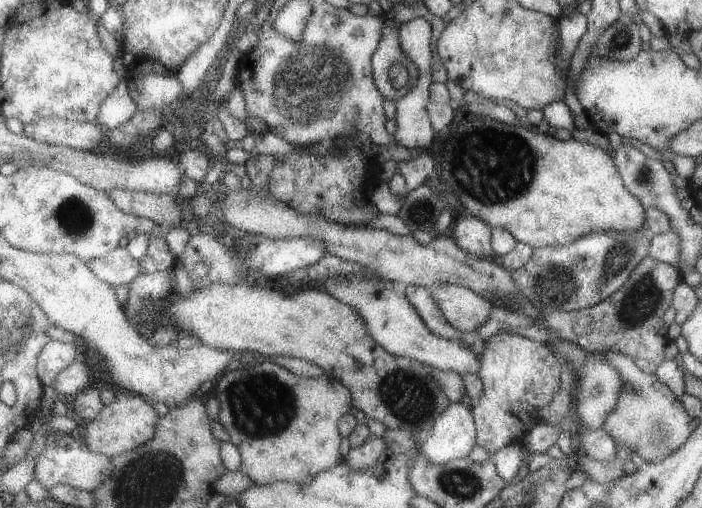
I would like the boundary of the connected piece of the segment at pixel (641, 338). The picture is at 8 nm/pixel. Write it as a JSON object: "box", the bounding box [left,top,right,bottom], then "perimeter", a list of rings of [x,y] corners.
{"box":[475,255,681,374],"perimeter":[[[648,255],[634,268],[624,286],[601,303],[578,311],[539,313],[538,326],[536,320],[530,316],[493,305],[488,320],[476,328],[475,334],[482,341],[502,330],[528,336],[542,343],[548,343],[552,338],[572,340],[588,352],[624,354],[632,358],[632,362],[640,370],[652,374],[665,360],[664,352],[670,340],[667,338],[668,326],[663,317],[672,302],[672,292],[680,280],[681,274],[676,267],[656,262]]]}

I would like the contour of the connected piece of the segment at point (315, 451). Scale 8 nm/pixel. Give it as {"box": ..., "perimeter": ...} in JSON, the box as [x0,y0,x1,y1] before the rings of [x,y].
{"box":[210,362,355,485],"perimeter":[[[264,362],[258,366],[244,366],[240,370],[228,371],[210,392],[221,404],[218,422],[226,426],[231,442],[241,452],[241,471],[248,474],[255,483],[268,485],[283,481],[310,485],[319,475],[336,468],[344,460],[344,438],[340,432],[340,422],[344,414],[352,412],[355,402],[352,390],[332,375],[318,379],[304,378],[292,374],[276,362]]]}

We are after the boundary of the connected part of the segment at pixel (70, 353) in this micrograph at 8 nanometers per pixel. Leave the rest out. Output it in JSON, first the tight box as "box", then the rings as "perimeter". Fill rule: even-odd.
{"box":[39,341,83,386],"perimeter":[[[53,341],[44,348],[43,355],[39,359],[39,376],[45,386],[55,384],[56,376],[72,367],[83,357],[78,355],[78,350],[74,343],[63,341]]]}

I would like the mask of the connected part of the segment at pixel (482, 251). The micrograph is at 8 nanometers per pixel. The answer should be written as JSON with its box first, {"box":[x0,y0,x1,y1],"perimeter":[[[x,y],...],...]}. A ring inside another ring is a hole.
{"box":[452,216,492,258],"perimeter":[[[459,216],[454,224],[452,236],[454,243],[466,252],[466,255],[477,258],[491,258],[492,230],[488,224],[474,216]]]}

